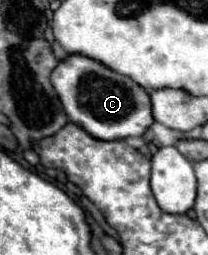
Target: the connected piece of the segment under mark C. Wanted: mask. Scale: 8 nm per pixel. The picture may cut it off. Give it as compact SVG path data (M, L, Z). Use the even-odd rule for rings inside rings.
M73 54L61 60L51 74L51 84L63 104L67 118L97 140L143 136L145 130L153 124L149 94L127 76L105 68L101 62L87 56Z

